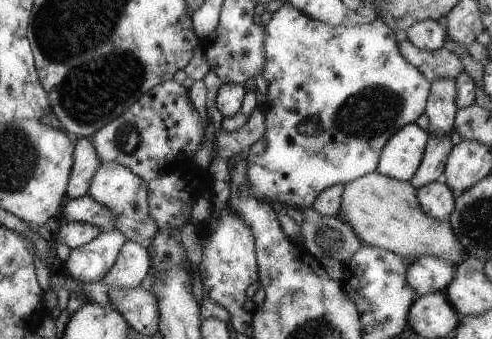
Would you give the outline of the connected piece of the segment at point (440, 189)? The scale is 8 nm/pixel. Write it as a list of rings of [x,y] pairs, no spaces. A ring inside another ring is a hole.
[[[443,179],[437,182],[431,182],[417,190],[417,200],[421,210],[435,218],[435,220],[449,221],[449,216],[455,209],[455,193],[445,184]]]

